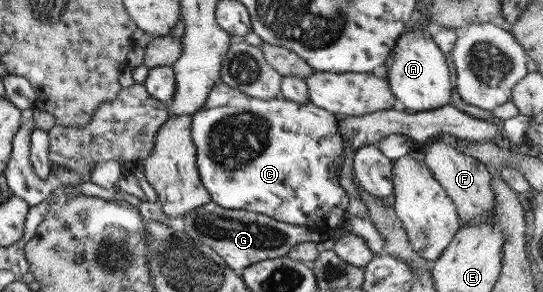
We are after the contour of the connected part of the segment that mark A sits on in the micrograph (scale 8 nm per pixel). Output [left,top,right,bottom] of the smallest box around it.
[387,28,451,112]

